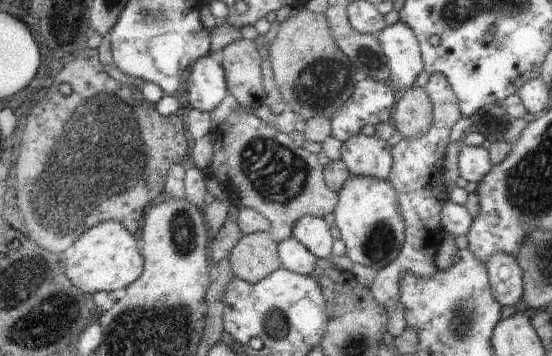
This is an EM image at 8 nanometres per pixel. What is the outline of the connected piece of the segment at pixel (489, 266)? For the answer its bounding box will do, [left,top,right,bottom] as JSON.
[485,252,523,306]

